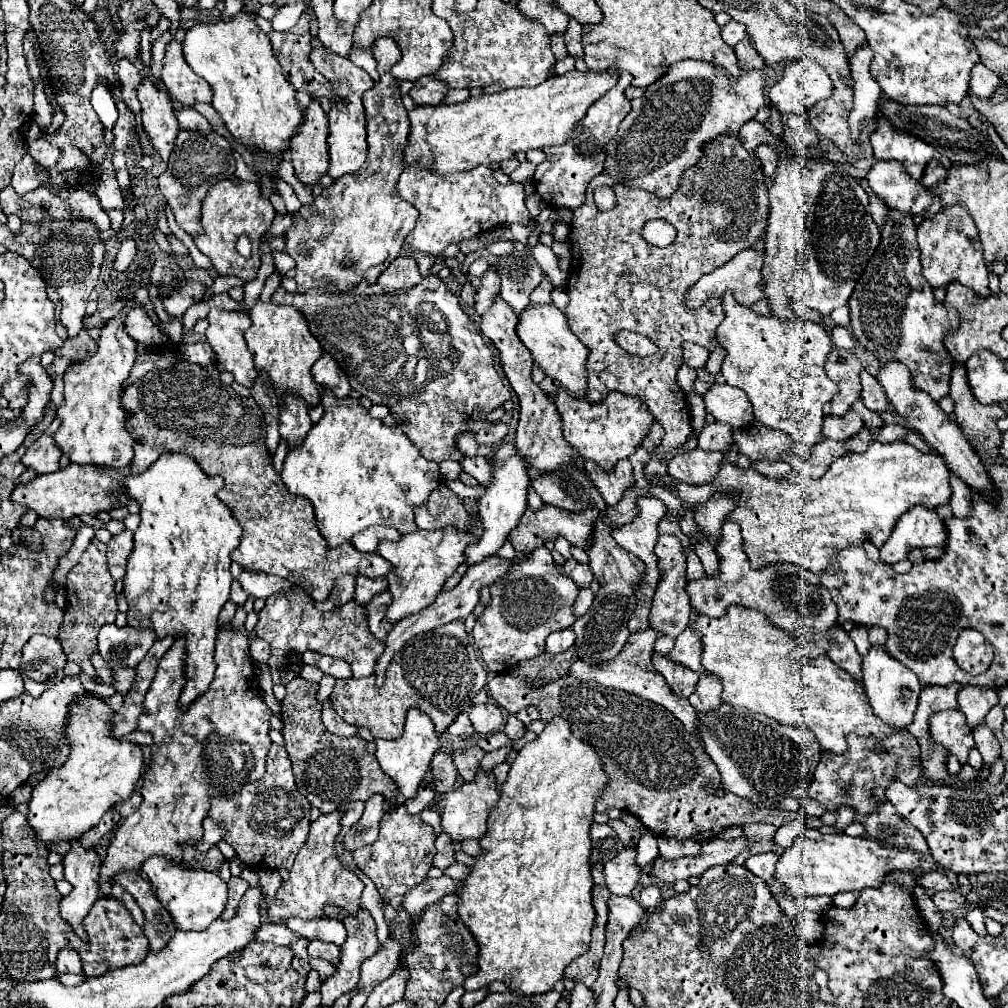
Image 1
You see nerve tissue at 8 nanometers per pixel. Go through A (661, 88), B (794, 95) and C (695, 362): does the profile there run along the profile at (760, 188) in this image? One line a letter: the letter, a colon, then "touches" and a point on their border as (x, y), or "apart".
A: touches (680, 177)
B: apart
C: touches (693, 343)

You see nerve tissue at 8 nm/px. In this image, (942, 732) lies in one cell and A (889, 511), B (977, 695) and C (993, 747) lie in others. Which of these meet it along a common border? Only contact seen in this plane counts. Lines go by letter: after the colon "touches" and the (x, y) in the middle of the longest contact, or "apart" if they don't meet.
A: apart
B: touches (965, 718)
C: touches (973, 737)

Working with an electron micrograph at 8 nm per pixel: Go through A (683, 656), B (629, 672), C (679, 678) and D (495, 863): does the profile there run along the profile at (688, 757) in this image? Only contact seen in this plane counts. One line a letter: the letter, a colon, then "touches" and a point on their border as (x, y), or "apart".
A: apart
B: touches (639, 697)
C: apart
D: touches (593, 747)

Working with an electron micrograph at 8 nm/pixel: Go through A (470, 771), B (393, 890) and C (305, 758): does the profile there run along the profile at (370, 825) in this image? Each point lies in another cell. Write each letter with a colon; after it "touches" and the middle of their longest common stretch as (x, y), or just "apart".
A: apart
B: touches (377, 836)
C: touches (377, 793)

